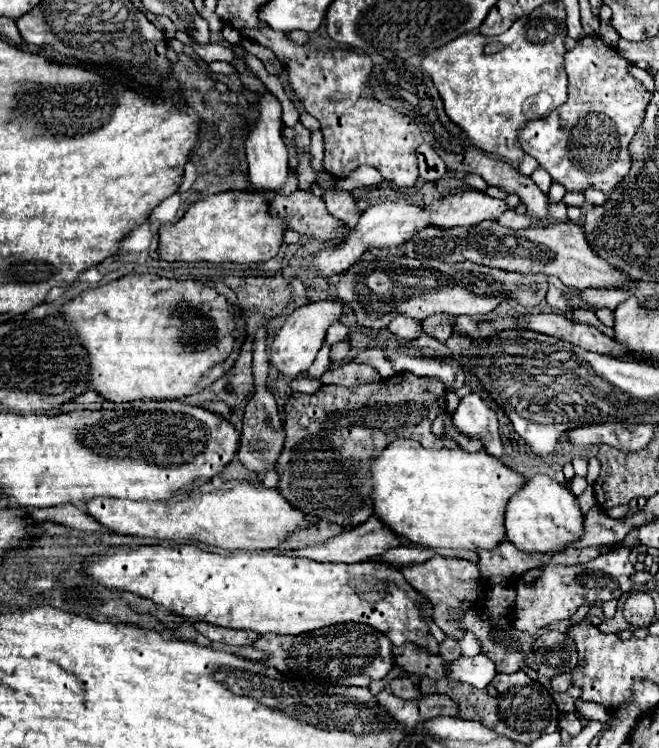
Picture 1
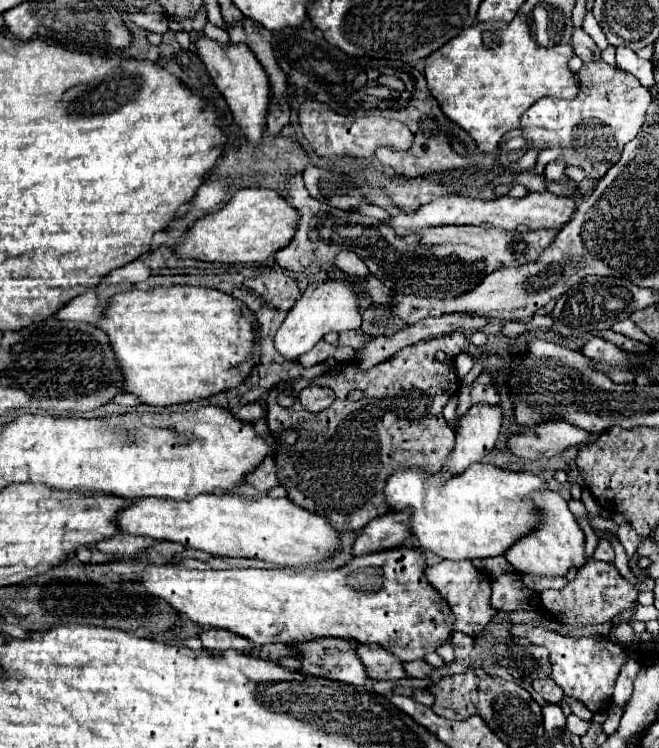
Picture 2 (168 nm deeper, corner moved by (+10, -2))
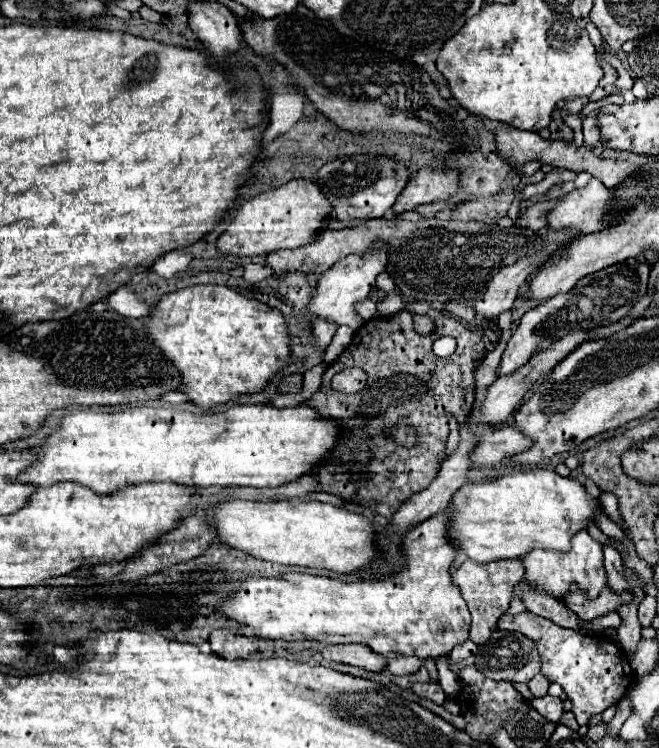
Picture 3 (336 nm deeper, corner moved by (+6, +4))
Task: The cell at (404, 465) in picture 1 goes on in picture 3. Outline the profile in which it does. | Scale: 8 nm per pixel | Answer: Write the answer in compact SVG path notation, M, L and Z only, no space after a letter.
M512 469L512 471L508 471L506 475L502 475L502 477L498 477L498 479L484 479L484 481L468 483L468 485L464 485L464 487L456 493L456 497L452 497L450 507L452 507L452 527L450 527L452 543L454 543L454 547L456 547L458 551L464 551L472 561L478 561L478 563L490 563L490 561L502 561L502 559L520 559L520 557L528 555L528 553L534 551L534 549L556 549L556 551L566 553L566 551L570 551L570 539L572 539L572 535L578 533L578 531L588 529L590 523L596 523L596 513L598 513L598 511L604 513L600 501L594 499L594 497L586 491L586 487L584 487L580 481L570 479L570 477L560 477L558 473L554 473L554 471L550 471L550 469Z

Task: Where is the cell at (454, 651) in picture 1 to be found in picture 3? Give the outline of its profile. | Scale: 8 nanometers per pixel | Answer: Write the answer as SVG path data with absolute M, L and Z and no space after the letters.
M468 639L466 643L462 643L462 645L458 645L458 647L454 647L452 649L452 653L450 653L450 659L452 661L460 661L460 659L468 659L468 657L472 657L474 653L478 651L478 647Z

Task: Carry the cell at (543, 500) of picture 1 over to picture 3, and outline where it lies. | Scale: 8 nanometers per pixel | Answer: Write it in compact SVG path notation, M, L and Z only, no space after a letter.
M580 531L572 537L572 549L568 553L558 553L558 551L542 551L536 549L528 553L522 559L526 567L526 581L534 587L534 591L546 593L554 599L564 599L570 591L570 585L576 583L580 591L586 593L586 597L596 599L598 593L606 587L608 575L604 569L604 555L602 555L602 545L596 543L586 531Z

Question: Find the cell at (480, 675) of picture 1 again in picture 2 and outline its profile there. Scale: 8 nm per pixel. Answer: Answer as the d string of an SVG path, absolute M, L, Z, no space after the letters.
M422 659L406 663L406 673L408 673L410 677L416 677L416 679L424 679L424 677L430 677L434 671L436 671L436 667L428 665L428 663L426 663L426 661L422 661Z

